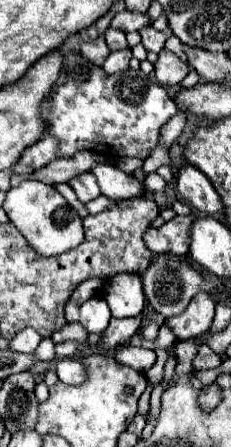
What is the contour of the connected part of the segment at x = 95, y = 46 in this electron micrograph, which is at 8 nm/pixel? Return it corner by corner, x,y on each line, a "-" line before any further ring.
99,37
95,41
83,41
83,39
79,39
79,47
81,47
81,53
87,59
93,59
95,65
102,65
105,59
107,59
107,55
111,53
103,37

